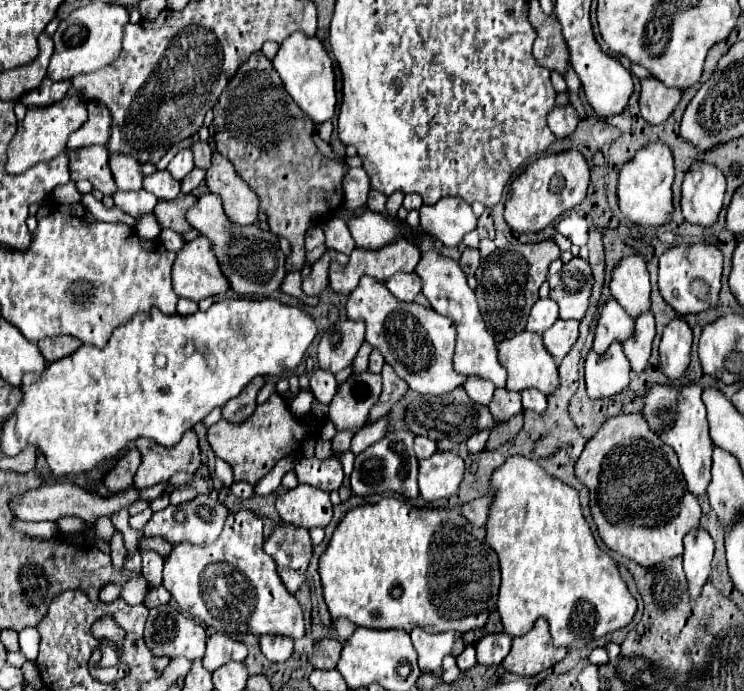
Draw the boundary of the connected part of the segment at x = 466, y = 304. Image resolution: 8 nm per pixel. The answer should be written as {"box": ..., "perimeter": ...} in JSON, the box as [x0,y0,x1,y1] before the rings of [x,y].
{"box":[410,228,506,386],"perimeter":[[[410,228],[410,234],[416,240],[420,240],[422,246],[428,246],[428,248],[422,248],[422,260],[416,268],[418,276],[422,278],[422,294],[428,298],[432,308],[438,314],[450,318],[458,330],[456,352],[454,352],[454,370],[464,374],[464,376],[480,376],[480,378],[492,380],[496,386],[504,386],[506,384],[506,370],[498,362],[496,340],[486,330],[486,324],[484,324],[480,310],[478,310],[478,304],[476,304],[476,296],[466,284],[466,274],[462,272],[458,262],[442,256],[438,252],[438,248],[434,248],[430,236],[426,236],[420,228]]]}

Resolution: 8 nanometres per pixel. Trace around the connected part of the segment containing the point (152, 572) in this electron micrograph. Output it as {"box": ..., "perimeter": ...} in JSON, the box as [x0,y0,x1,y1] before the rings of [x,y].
{"box":[142,552,162,588],"perimeter":[[[156,552],[142,554],[142,574],[148,588],[156,588],[162,582],[162,556]]]}

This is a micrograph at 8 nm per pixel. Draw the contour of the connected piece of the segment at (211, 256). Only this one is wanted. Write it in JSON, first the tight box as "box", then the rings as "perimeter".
{"box":[172,236,230,302],"perimeter":[[[198,236],[182,248],[172,268],[172,284],[180,298],[194,302],[230,290],[230,282],[222,274],[212,242],[206,236]]]}

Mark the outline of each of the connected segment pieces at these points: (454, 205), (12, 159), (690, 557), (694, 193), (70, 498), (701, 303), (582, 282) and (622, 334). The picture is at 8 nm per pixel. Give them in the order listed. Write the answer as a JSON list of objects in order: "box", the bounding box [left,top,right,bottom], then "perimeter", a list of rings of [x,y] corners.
[{"box":[420,198,476,246],"perimeter":[[[458,198],[438,200],[438,204],[420,208],[420,226],[444,246],[458,246],[462,238],[476,228],[476,216],[470,204]]]},{"box":[6,96,88,174],"perimeter":[[[66,96],[58,104],[52,104],[50,108],[30,108],[24,116],[24,120],[18,124],[18,130],[8,146],[8,162],[6,162],[6,172],[8,174],[24,174],[28,168],[54,160],[58,154],[66,150],[68,136],[78,130],[84,122],[88,120],[86,106],[78,104],[76,96]]]},{"box":[684,528,714,598],"perimeter":[[[702,528],[686,534],[684,540],[684,574],[686,574],[686,592],[690,598],[698,598],[702,586],[710,580],[710,562],[714,554],[714,540]]]},{"box":[682,164,726,228],"perimeter":[[[694,164],[682,184],[682,214],[686,222],[712,228],[722,210],[726,180],[716,166]]]},{"box":[10,482,136,524],"perimeter":[[[58,482],[58,484],[42,486],[42,488],[28,490],[24,494],[14,496],[14,500],[10,500],[10,510],[16,520],[24,520],[24,522],[42,522],[42,520],[58,522],[64,516],[76,516],[92,524],[98,516],[110,516],[112,512],[118,512],[120,508],[130,506],[134,500],[136,500],[136,486],[130,486],[126,492],[118,492],[112,498],[100,498],[100,496],[88,494],[86,490],[78,488],[72,482]]]},{"box":[658,242,722,316],"perimeter":[[[706,242],[670,248],[659,258],[658,286],[660,294],[680,316],[712,310],[718,304],[720,278],[722,278],[722,254],[716,246],[706,244]]]},{"box":[548,258,592,320],"perimeter":[[[572,258],[556,276],[548,278],[550,298],[560,306],[562,320],[582,320],[592,292],[590,264],[582,258]]]},{"box":[594,300,634,354],"perimeter":[[[608,300],[602,308],[596,336],[594,336],[594,352],[604,354],[612,342],[624,344],[634,336],[634,320],[622,312],[622,306],[616,300]]]}]

